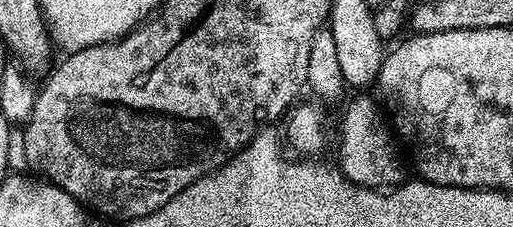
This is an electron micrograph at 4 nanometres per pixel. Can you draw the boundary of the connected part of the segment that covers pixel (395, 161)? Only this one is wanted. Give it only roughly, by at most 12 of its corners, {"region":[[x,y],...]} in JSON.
{"region":[[360,93],[340,119],[338,170],[352,183],[405,182],[393,128]]}

